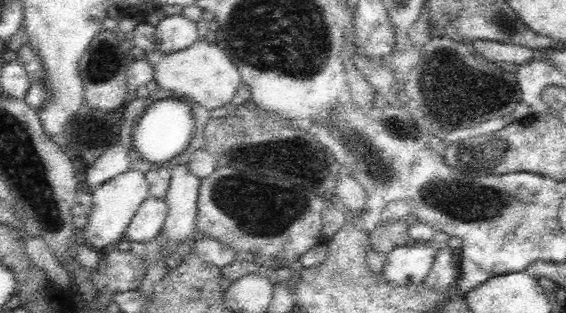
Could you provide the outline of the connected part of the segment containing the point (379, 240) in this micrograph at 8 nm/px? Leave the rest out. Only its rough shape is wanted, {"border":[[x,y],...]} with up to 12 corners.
{"border":[[399,220],[376,227],[369,245],[376,253],[408,246],[410,225]]}

